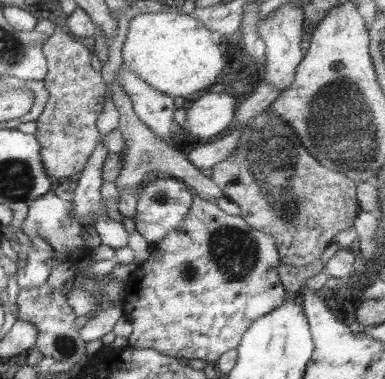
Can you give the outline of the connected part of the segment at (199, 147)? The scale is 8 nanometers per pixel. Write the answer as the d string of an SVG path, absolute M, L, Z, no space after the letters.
M235 129L221 139L200 141L188 152L189 160L200 170L212 169L220 162L229 159L237 151L241 135L243 135L243 130Z

